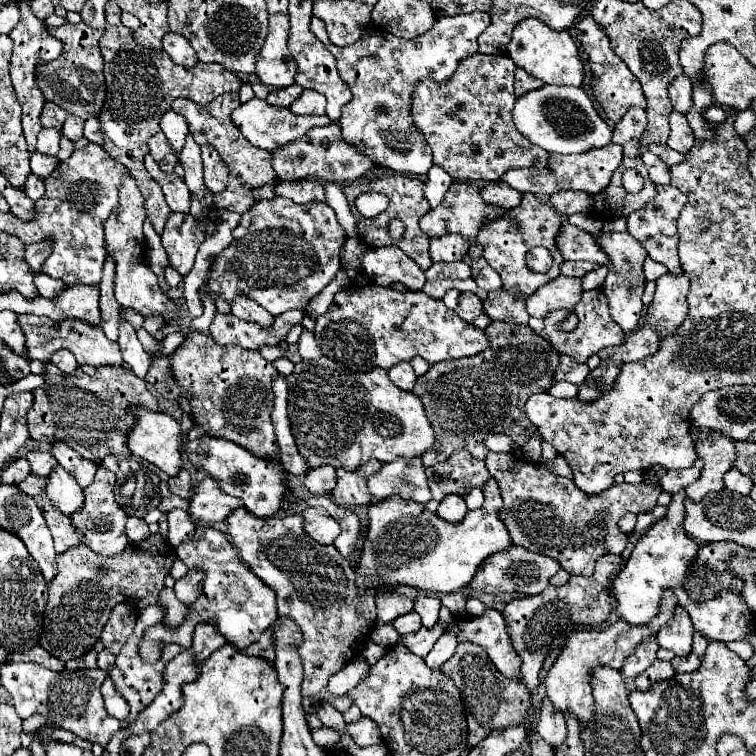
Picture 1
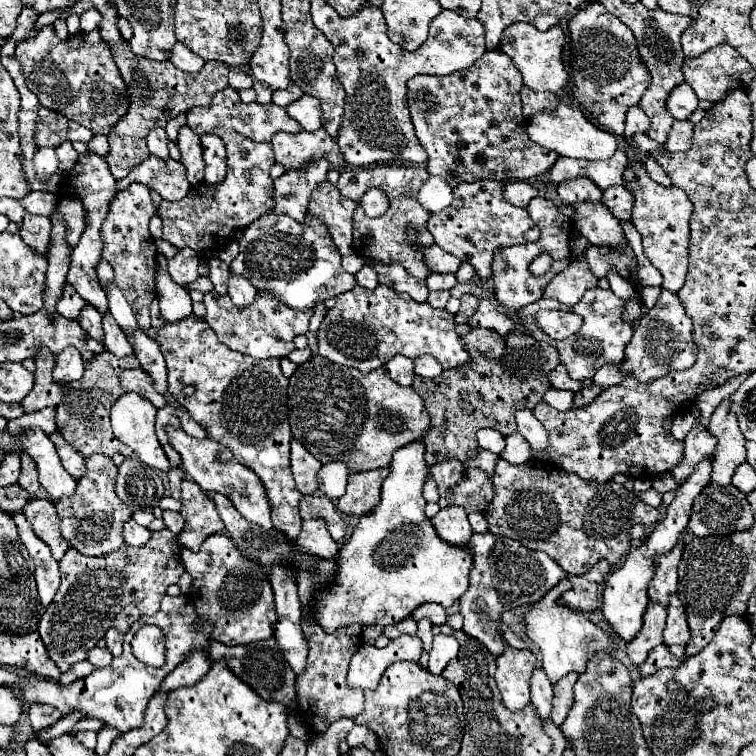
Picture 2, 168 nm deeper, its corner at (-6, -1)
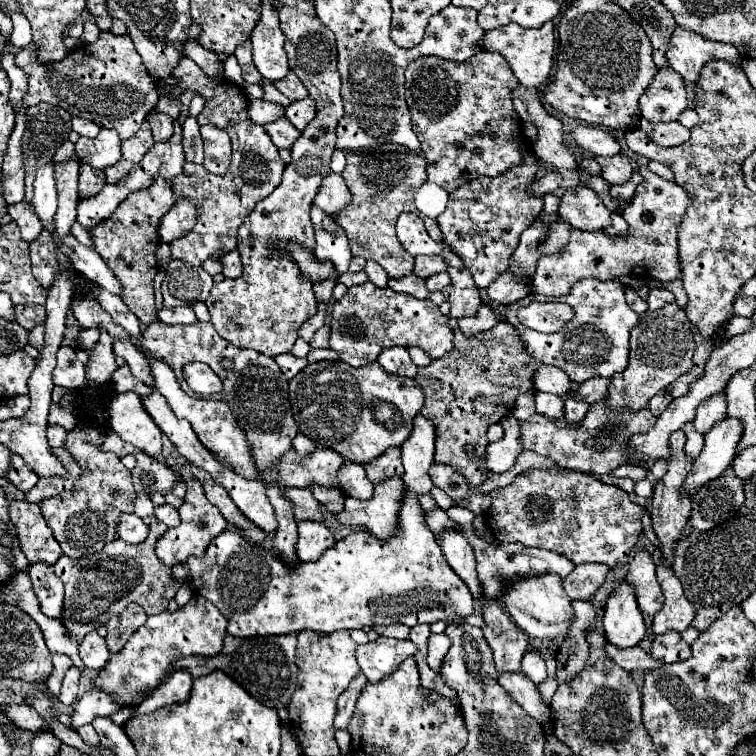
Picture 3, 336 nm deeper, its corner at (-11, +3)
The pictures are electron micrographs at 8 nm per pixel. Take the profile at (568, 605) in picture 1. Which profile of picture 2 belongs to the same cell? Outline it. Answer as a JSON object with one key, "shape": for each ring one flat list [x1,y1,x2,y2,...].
{"shape":[[597,562,591,570,587,570,581,576,567,576,573,584,571,590,561,594,561,602,569,606,571,610,579,612,591,612,601,606,601,590,605,586,605,578,609,576,609,562]]}

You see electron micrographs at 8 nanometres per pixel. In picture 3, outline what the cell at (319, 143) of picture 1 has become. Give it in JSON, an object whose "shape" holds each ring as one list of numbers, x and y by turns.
{"shape":[[280,118,268,126,264,126,264,130,270,134,272,142,278,146,278,148,292,148,294,142,300,138,300,130,296,130,286,118]]}

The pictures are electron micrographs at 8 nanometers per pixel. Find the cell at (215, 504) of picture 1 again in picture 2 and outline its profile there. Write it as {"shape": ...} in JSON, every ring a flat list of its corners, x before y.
{"shape":[[183,480,181,484,181,510,179,514,185,518,185,528,179,536,175,536,175,542,179,548,187,550,199,550,203,540,215,532,221,532,225,526,215,510,213,500,205,496,205,492,193,482]]}

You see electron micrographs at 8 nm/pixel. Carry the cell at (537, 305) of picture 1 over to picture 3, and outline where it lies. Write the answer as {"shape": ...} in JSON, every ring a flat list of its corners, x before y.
{"shape":[[646,166,638,168,640,176,644,178,636,186,634,200,624,208,622,216,632,226,632,234,628,234,628,242,612,242,602,230,598,232,580,232,572,230,570,242,564,254,558,256,544,256,536,268,532,278,532,292,542,296,566,296,570,288,582,278,598,278,598,280,612,280,616,276,640,276,646,274,656,280,676,280,680,276,680,256,678,256,678,232,684,220,686,208,690,206,692,198,684,194,676,182,668,182]]}

